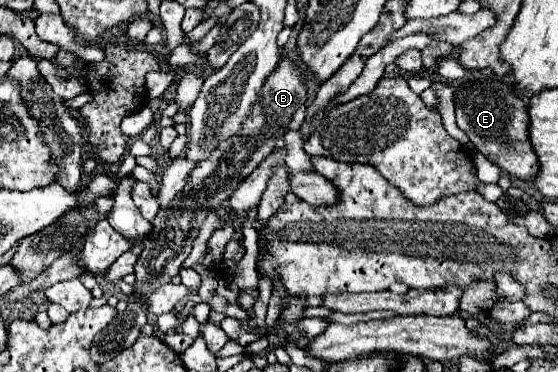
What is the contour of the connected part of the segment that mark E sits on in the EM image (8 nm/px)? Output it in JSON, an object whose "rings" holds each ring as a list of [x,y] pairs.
{"rings":[[[491,75],[487,79],[461,83],[455,95],[455,111],[457,125],[467,133],[477,151],[481,151],[489,161],[517,179],[535,179],[539,173],[539,161],[529,139],[531,119],[527,115],[527,105],[517,97],[513,85],[507,79]]]}

